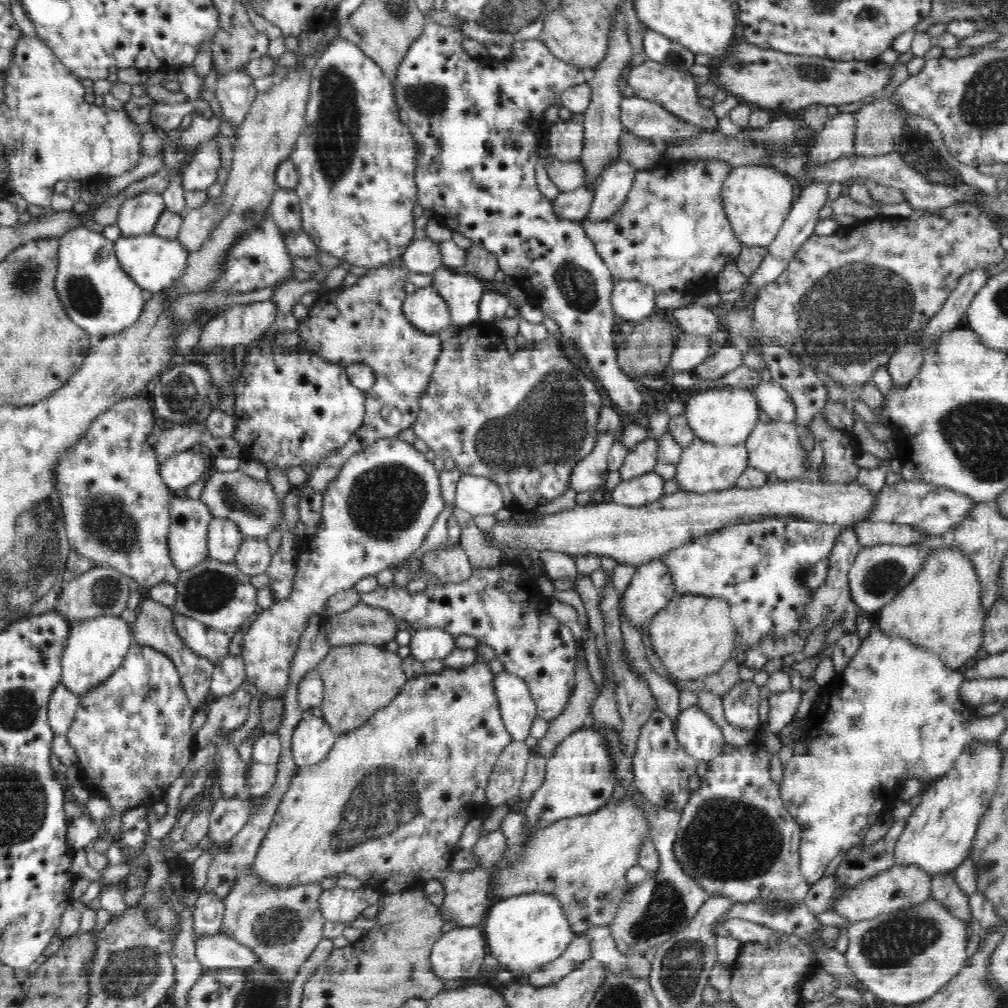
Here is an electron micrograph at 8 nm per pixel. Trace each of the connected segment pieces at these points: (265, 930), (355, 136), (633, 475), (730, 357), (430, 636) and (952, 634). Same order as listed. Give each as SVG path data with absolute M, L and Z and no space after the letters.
M252 865L238 876L223 899L225 910L219 932L250 949L264 973L274 974L286 987L288 995L296 976L302 979L302 968L309 966L318 943L325 938L323 928L326 920L318 906L324 888L320 881L288 887L272 885L260 879Z
M339 36L337 40L331 41L327 48L323 50L321 56L316 60L316 65L309 72L309 94L305 118L302 123L302 132L291 154L291 161L299 168L301 174L295 193L298 195L301 206L303 230L312 237L312 241L320 251L326 252L334 258L339 258L341 261L345 260L350 266L366 268L369 271L384 269L385 266L393 265L394 261L400 259L405 250L415 241L416 219L414 219L412 212L414 212L414 206L417 204L419 193L415 170L417 169L420 147L418 147L413 134L410 134L410 127L407 125L400 106L396 102L395 89L392 84L384 77L382 69L370 60L357 44Z
M650 438L637 444L629 451L623 465L619 468L622 481L640 479L650 472L654 472L658 460L659 443Z
M734 346L720 348L704 364L698 366L696 376L701 379L716 379L744 366L744 354Z
M438 628L417 630L412 634L409 647L411 656L422 662L434 659L444 662L458 649L457 637L447 630Z
M950 546L936 551L919 577L886 605L874 621L884 637L902 639L916 649L924 649L942 662L942 666L957 672L976 656L982 644L985 616L979 600L980 583L972 563L956 547Z

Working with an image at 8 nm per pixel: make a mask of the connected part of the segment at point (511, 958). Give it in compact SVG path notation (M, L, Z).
M526 894L506 902L491 903L481 930L490 956L514 976L540 972L559 958L574 938L562 907L544 894Z

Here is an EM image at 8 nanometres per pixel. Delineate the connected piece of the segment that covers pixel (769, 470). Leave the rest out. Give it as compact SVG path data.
M758 422L744 444L747 454L747 466L760 470L767 475L776 477L779 481L809 481L816 483L819 473L812 473L806 477L805 463L809 456L810 446L805 444L794 423L768 423Z

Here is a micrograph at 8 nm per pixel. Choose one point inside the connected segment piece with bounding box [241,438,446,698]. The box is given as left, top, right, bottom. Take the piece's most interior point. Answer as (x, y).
(382, 506)

